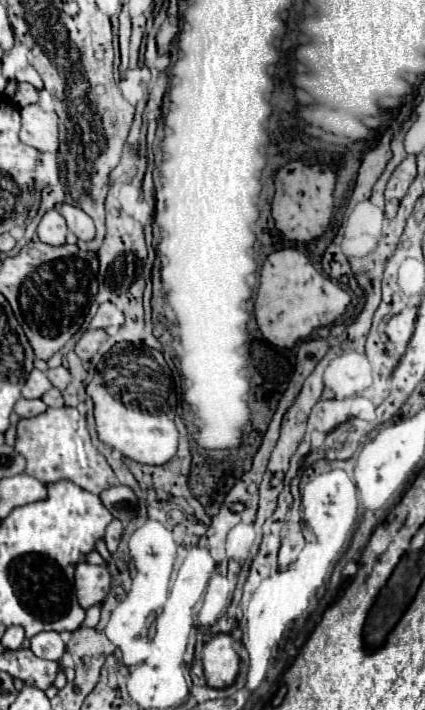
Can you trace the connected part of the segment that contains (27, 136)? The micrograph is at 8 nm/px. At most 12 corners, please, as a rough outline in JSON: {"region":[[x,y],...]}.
{"region":[[39,103],[19,109],[19,139],[37,151],[59,149],[57,113]]}

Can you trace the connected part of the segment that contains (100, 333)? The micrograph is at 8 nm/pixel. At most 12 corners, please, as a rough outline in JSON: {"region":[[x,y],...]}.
{"region":[[87,329],[77,341],[75,353],[83,361],[97,353],[107,333]]}

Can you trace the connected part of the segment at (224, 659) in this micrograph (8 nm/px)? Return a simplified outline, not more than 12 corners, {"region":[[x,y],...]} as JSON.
{"region":[[216,634],[203,647],[209,687],[235,683],[240,667],[230,634]]}

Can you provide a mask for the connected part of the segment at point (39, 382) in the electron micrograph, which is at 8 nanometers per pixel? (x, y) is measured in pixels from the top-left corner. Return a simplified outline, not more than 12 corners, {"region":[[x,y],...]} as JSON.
{"region":[[33,369],[21,395],[37,399],[51,389],[49,379]]}

